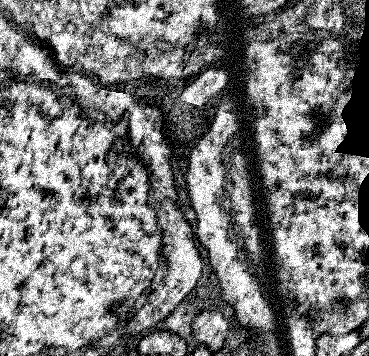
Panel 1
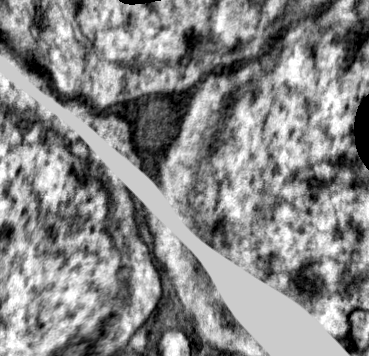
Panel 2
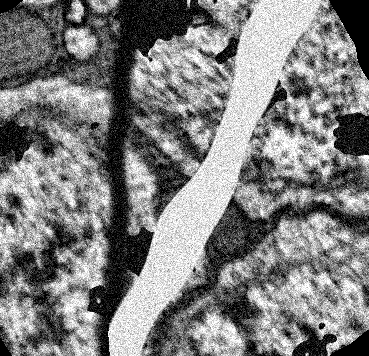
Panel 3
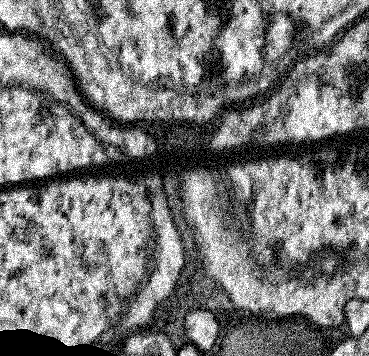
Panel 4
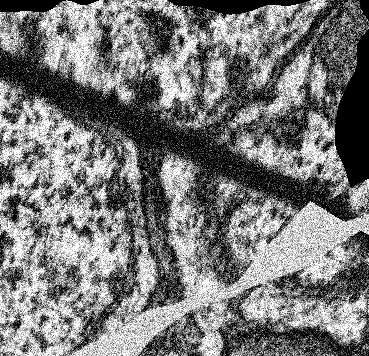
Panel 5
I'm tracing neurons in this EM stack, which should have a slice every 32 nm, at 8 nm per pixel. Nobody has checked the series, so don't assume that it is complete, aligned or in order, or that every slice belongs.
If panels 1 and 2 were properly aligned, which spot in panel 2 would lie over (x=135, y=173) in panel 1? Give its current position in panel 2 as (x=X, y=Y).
(x=94, y=197)

